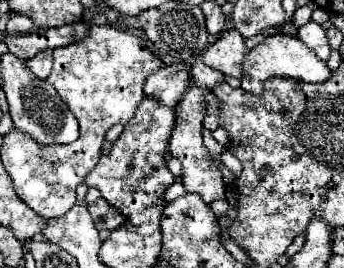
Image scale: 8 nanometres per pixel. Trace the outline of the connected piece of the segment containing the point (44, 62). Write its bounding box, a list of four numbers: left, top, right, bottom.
[28,49,52,79]

